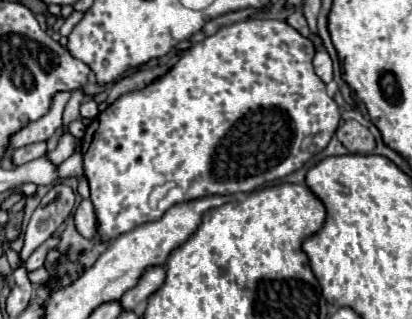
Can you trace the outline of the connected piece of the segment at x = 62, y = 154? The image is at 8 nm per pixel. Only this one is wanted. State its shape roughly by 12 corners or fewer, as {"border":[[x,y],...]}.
{"border":[[71,133],[63,135],[55,151],[47,151],[53,165],[63,163],[77,147]]}

